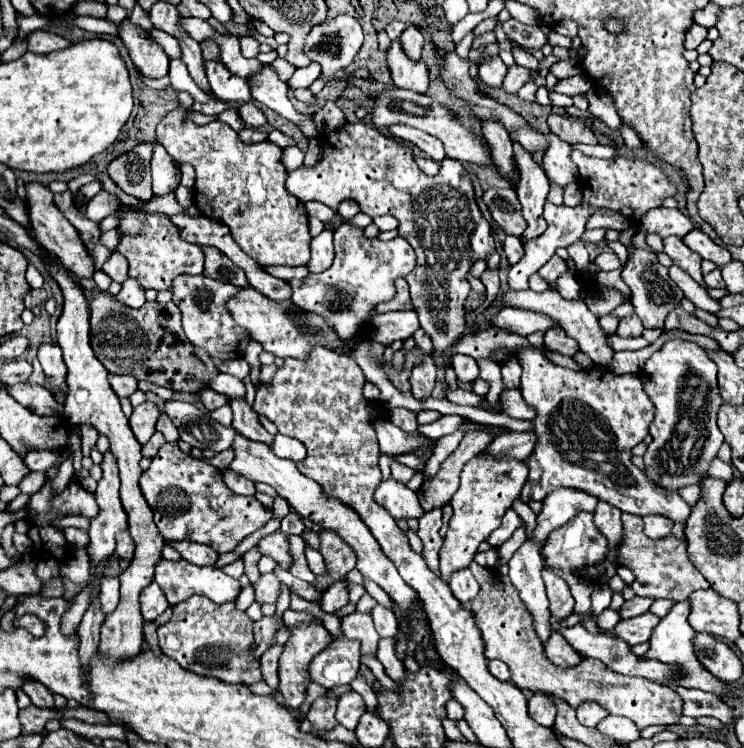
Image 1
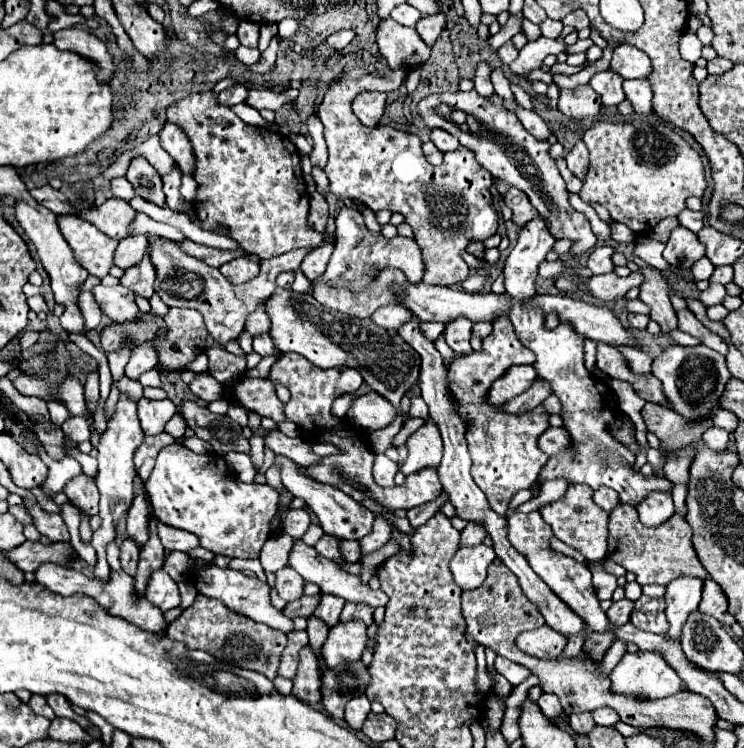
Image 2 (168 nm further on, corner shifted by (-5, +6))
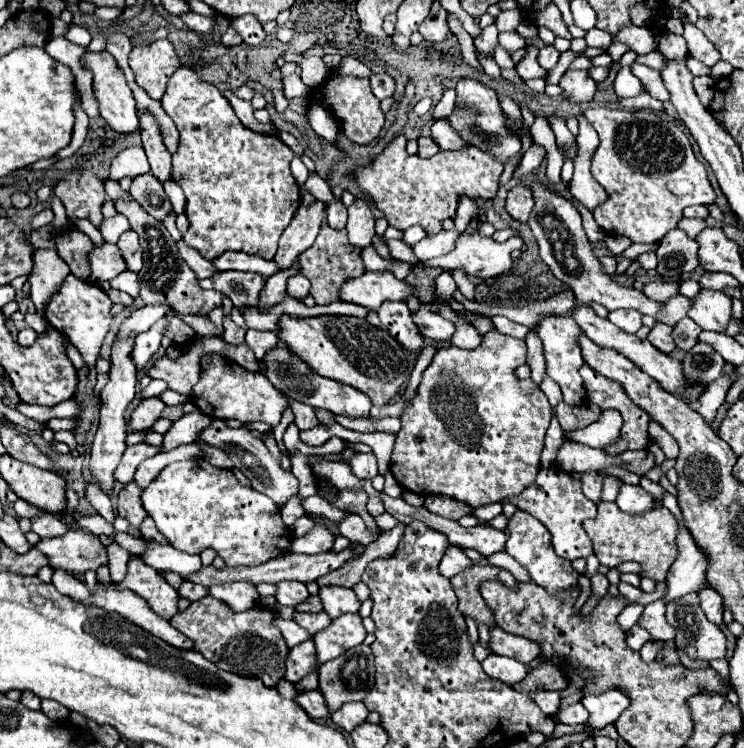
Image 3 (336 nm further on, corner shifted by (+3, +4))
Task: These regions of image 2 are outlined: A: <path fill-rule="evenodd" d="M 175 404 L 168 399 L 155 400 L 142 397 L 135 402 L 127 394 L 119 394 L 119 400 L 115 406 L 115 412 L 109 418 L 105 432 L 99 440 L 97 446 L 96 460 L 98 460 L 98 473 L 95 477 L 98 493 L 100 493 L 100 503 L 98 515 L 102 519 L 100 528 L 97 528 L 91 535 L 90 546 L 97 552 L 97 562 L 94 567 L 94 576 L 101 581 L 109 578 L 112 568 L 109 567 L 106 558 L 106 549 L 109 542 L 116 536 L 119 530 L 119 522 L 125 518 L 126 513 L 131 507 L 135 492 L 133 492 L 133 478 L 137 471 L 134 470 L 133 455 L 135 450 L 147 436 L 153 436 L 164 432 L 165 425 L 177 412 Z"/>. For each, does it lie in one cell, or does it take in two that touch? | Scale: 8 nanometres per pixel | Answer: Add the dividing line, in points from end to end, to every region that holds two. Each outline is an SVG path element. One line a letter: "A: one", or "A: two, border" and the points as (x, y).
A: two, border (137, 402), (139, 425), (146, 436)

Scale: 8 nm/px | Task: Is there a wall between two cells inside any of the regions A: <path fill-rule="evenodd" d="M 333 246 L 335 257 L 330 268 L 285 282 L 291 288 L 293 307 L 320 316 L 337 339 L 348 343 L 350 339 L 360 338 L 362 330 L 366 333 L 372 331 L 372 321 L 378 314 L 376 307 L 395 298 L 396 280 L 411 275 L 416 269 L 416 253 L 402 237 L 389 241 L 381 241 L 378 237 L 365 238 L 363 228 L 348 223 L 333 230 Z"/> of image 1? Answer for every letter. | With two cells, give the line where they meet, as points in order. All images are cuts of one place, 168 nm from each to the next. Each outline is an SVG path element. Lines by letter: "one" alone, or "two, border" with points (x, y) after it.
A: one

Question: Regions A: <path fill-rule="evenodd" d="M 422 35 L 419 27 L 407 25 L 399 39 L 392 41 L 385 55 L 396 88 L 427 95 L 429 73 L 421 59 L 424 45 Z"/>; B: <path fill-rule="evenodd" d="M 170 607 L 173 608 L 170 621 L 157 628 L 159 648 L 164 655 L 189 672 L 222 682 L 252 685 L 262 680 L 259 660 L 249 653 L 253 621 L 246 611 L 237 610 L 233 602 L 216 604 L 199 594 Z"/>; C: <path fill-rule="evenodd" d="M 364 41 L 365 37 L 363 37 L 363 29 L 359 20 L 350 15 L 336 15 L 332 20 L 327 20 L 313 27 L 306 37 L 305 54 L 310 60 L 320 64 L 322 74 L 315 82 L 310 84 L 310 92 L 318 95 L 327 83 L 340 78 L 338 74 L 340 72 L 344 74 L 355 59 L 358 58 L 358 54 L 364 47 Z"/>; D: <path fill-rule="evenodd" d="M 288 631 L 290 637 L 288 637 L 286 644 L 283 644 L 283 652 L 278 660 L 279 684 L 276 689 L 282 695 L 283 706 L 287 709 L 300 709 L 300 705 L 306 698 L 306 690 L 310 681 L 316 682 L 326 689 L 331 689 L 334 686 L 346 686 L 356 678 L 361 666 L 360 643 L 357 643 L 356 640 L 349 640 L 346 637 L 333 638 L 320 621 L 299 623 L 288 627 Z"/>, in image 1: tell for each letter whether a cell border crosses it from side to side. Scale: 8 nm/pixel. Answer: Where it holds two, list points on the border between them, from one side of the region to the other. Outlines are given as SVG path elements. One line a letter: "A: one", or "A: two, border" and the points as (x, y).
A: two, border (399, 39), (401, 50), (406, 55), (412, 60), (421, 59)
B: one
C: one
D: two, border (335, 639), (309, 662), (307, 671), (310, 680)

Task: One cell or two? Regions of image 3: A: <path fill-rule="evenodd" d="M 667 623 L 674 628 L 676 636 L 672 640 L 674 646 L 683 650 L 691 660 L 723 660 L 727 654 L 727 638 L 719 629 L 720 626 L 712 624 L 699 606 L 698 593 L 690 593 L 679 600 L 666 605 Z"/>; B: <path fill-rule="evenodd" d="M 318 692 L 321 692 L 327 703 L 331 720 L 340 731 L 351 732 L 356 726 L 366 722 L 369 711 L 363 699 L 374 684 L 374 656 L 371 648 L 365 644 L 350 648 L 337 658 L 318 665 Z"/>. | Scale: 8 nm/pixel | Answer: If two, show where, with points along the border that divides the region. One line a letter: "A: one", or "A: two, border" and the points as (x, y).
A: one
B: two, border (362, 701), (345, 702), (330, 715)

